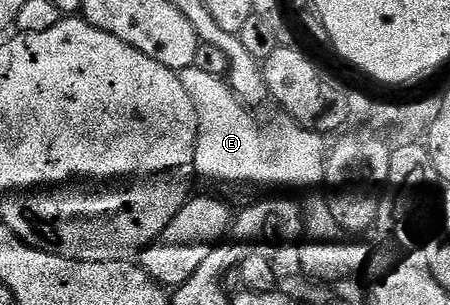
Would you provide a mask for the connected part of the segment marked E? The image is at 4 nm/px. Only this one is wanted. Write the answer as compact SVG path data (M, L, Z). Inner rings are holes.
M197 68L178 70L181 87L189 91L197 111L197 143L195 144L195 171L207 181L224 181L227 185L288 185L291 189L307 189L310 185L324 184L327 175L328 150L323 149L324 134L304 129L294 121L284 120L280 129L262 129L255 122L250 108L240 101L230 84L222 76Z

